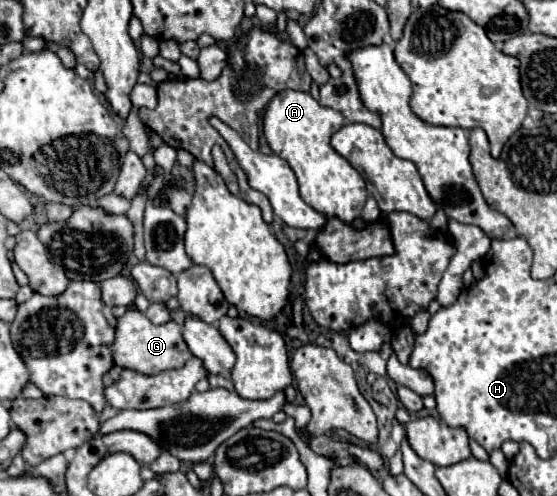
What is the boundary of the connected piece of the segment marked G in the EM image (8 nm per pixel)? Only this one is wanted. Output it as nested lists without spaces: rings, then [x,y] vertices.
[[[129,308],[121,318],[117,318],[115,340],[113,340],[113,346],[109,346],[109,350],[113,350],[115,366],[129,368],[129,370],[135,370],[139,374],[149,374],[149,376],[159,374],[163,370],[171,370],[171,368],[181,368],[189,358],[193,358],[193,354],[189,352],[181,336],[181,326],[177,322],[171,320],[167,324],[155,326],[137,308]]]

